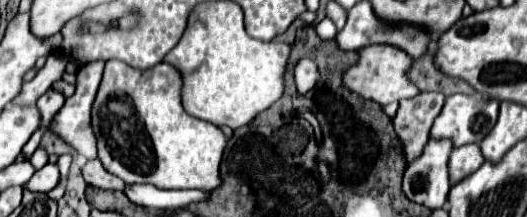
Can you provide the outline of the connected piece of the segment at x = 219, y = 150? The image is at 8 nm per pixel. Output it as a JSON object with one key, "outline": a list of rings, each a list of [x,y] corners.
{"outline":[[[106,61],[98,95],[92,103],[92,131],[98,143],[98,157],[106,171],[128,183],[152,183],[160,189],[214,189],[220,185],[220,161],[226,147],[224,133],[202,119],[188,115],[180,101],[182,75],[168,63],[152,71],[136,71],[122,61]]]}

